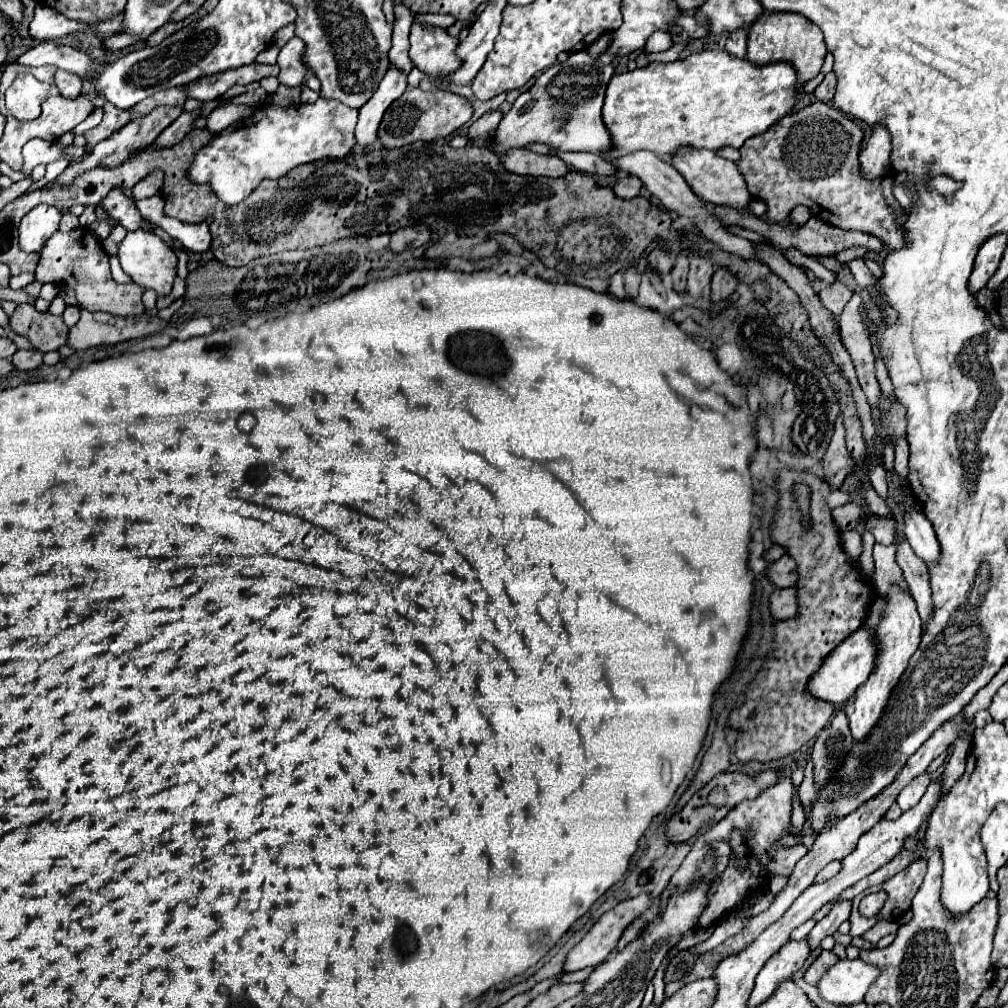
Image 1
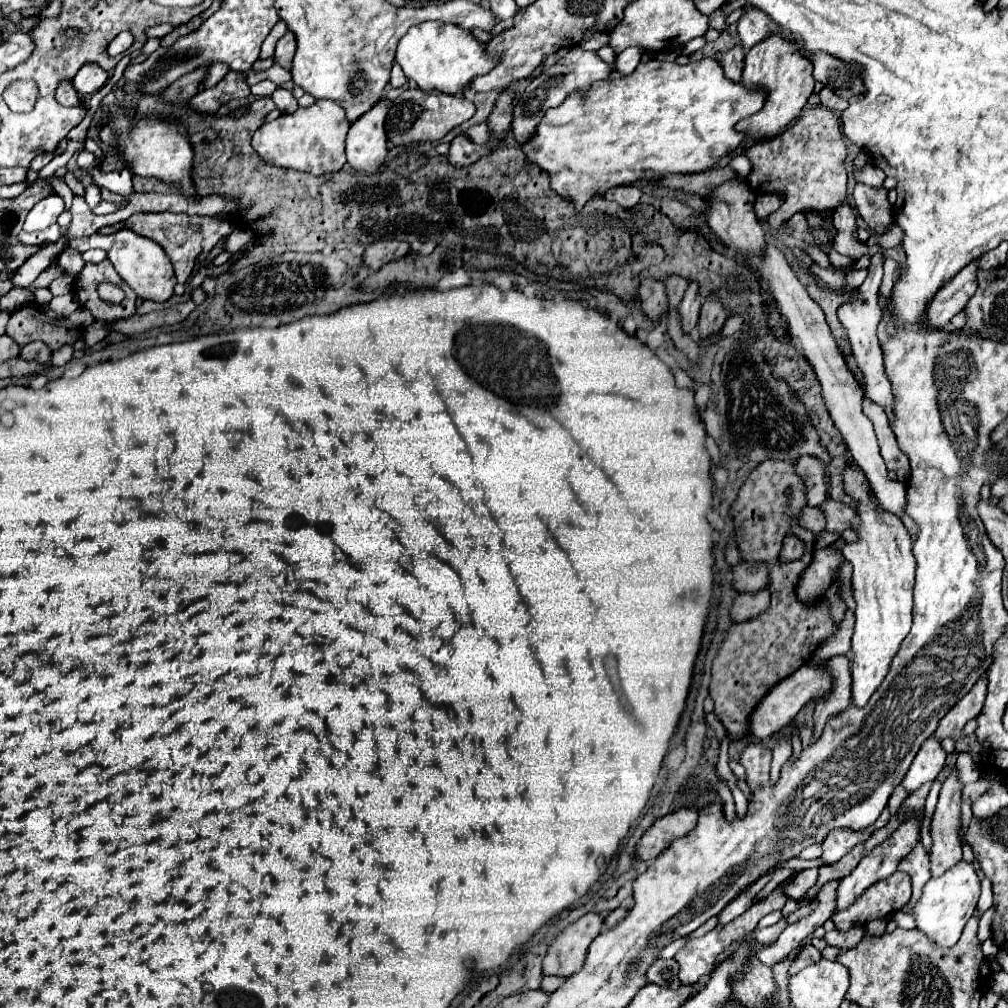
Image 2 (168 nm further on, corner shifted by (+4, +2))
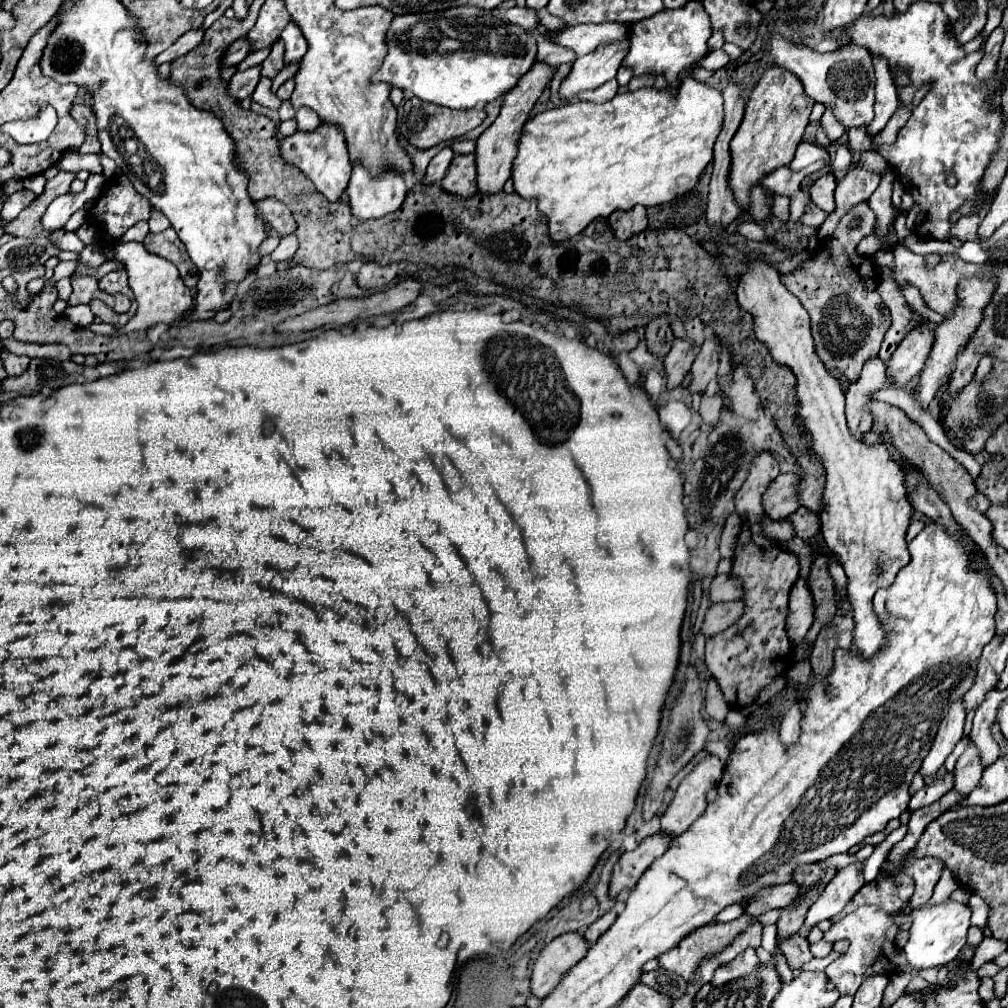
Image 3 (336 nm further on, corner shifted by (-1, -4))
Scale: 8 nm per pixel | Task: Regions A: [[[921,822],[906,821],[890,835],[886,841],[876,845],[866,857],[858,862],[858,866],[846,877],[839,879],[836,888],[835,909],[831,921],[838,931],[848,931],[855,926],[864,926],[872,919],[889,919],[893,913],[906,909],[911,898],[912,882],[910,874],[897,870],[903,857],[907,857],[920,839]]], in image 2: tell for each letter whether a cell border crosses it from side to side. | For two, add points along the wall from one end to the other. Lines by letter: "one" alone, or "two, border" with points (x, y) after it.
A: two, border (897, 870), (886, 878), (874, 882), (846, 908), (833, 914)

